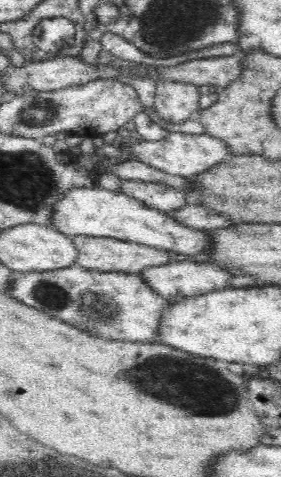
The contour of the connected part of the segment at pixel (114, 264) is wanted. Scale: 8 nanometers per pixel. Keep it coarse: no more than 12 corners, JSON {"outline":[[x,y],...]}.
{"outline":[[90,236],[71,240],[88,272],[138,274],[166,250]]}

